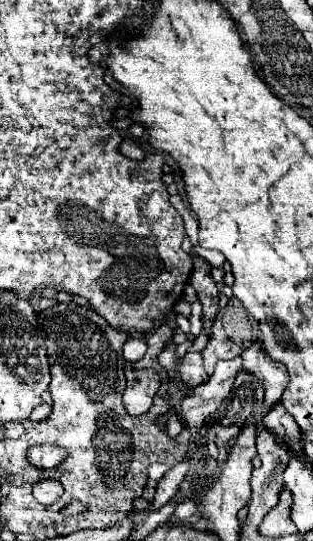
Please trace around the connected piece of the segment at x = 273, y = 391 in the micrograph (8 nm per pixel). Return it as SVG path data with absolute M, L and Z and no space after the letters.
M255 341L243 355L243 367L251 371L263 385L265 385L265 407L271 407L271 403L277 403L285 391L285 385L289 383L287 371L283 363L273 361L265 349L263 343Z

